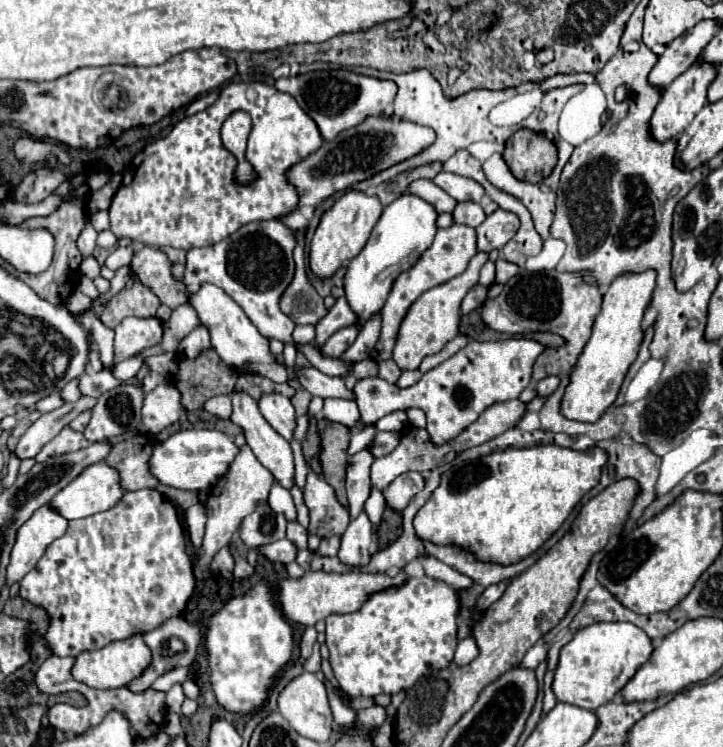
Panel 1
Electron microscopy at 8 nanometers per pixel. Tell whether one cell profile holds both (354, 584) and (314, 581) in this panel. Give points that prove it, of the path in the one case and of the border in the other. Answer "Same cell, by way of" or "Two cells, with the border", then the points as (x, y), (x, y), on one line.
Same cell, by way of (334, 583)

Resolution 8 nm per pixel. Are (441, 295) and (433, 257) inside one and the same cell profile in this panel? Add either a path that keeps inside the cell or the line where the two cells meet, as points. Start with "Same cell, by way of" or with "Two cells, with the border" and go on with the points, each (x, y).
Two cells, with the border (407, 314), (410, 306), (424, 292), (431, 290), (433, 287), (446, 284), (448, 280), (452, 280), (452, 278), (465, 272), (470, 260), (474, 256)

